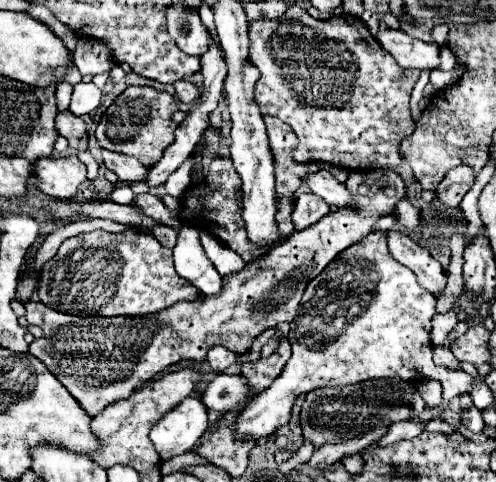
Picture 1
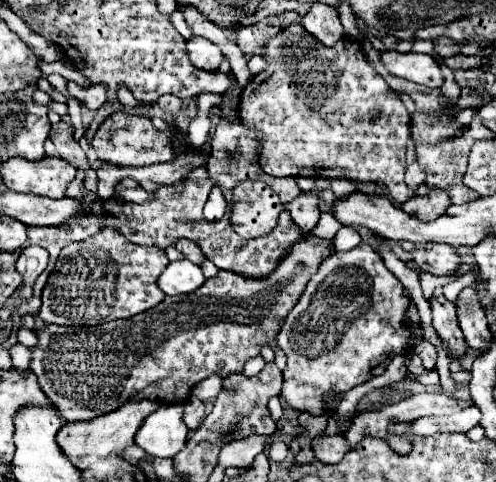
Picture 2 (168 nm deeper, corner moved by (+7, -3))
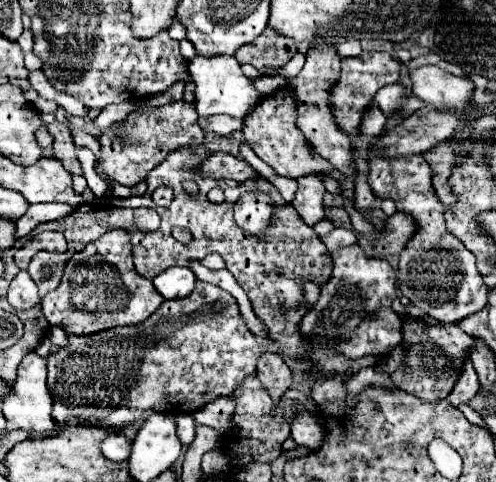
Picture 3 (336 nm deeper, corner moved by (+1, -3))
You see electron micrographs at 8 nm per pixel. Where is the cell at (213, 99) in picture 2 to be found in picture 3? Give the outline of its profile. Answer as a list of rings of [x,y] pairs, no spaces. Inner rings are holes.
[[[197,55],[189,63],[189,73],[197,85],[195,109],[197,109],[199,117],[209,117],[215,113],[223,113],[223,115],[231,115],[231,117],[245,117],[247,111],[251,111],[251,107],[255,107],[255,103],[259,103],[259,99],[261,99],[261,93],[253,87],[253,81],[243,75],[235,57],[227,57],[227,55],[201,57],[201,55]]]

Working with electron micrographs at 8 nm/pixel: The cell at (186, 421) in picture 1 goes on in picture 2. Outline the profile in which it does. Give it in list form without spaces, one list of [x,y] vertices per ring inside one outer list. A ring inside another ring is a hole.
[[[161,403],[135,435],[135,443],[151,457],[173,459],[185,447],[189,427],[183,421],[183,403]]]

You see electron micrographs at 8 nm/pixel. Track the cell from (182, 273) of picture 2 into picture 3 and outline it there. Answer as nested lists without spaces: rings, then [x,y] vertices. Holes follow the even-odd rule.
[[[173,265],[167,267],[165,271],[161,271],[155,279],[153,285],[159,291],[159,295],[163,295],[163,299],[183,299],[187,297],[193,287],[195,287],[195,273],[189,267],[181,267],[181,265]]]

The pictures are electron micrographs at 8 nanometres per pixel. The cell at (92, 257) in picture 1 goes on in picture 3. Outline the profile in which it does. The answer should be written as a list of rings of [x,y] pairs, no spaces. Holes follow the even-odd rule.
[[[117,229],[117,231],[105,233],[101,239],[89,243],[81,253],[75,253],[71,257],[71,261],[65,265],[59,287],[41,299],[41,309],[49,325],[61,327],[69,335],[93,335],[99,331],[107,331],[111,327],[133,327],[137,323],[143,323],[159,309],[161,303],[163,303],[163,297],[155,291],[153,281],[141,277],[133,269],[129,233],[123,229]]]

